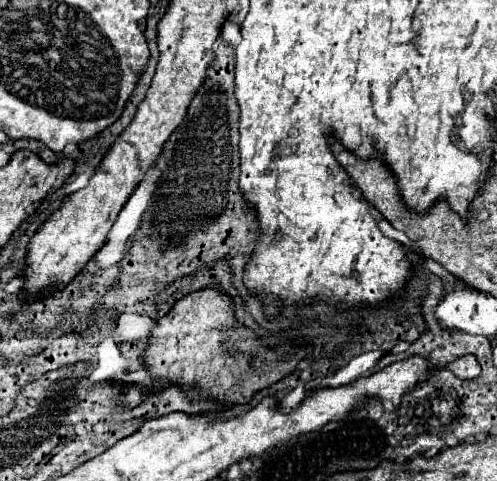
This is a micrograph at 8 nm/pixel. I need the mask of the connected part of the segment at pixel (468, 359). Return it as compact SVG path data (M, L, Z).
M463 356L463 358L455 360L455 362L451 362L447 368L449 368L457 378L463 378L463 380L473 380L473 378L477 378L479 372L481 372L481 366L477 364L477 360L475 360L473 356Z

